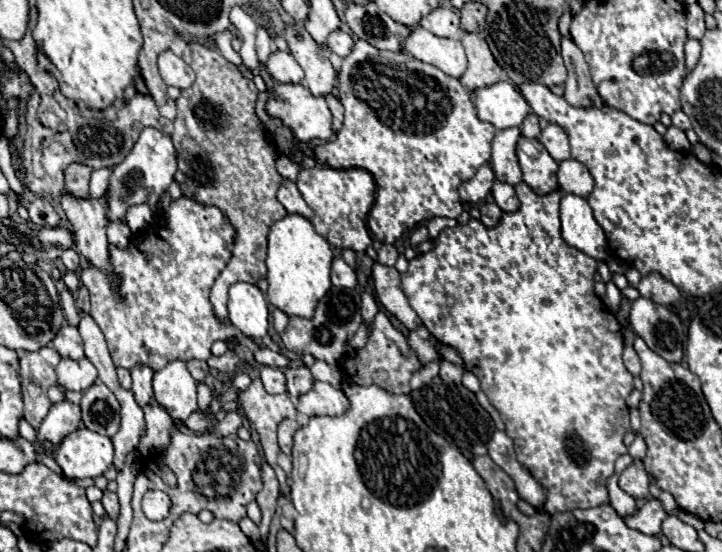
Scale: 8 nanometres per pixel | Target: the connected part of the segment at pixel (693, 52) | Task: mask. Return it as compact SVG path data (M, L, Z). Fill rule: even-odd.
M688 38L688 42L686 42L686 70L692 70L696 66L698 56L700 56L700 42Z

